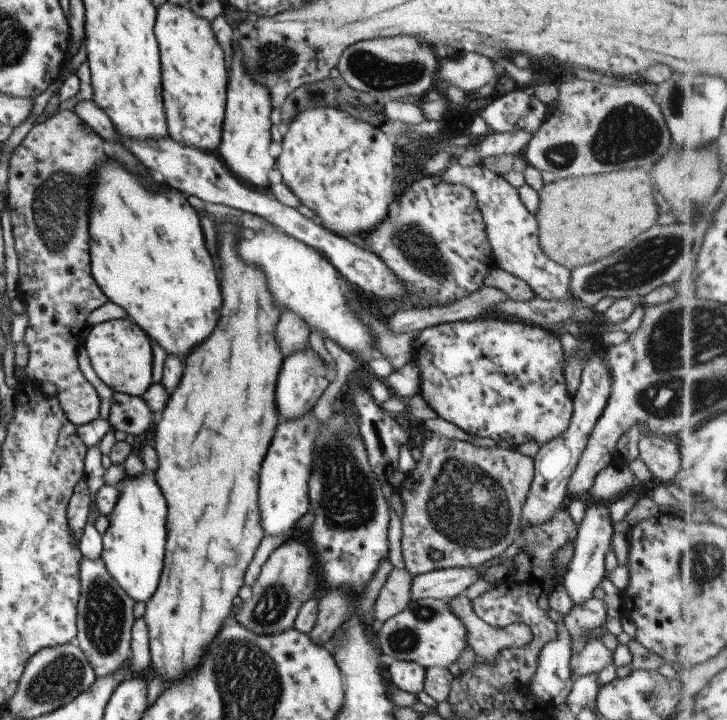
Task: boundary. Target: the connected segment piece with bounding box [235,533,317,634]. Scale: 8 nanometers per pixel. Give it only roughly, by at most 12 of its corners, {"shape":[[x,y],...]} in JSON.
{"shape":[[309,542],[275,548],[235,612],[253,634],[292,628],[315,594]]}

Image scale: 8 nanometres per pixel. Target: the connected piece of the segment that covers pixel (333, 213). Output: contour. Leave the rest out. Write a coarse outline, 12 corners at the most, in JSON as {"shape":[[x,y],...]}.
{"shape":[[331,108],[295,114],[275,166],[321,226],[363,238],[398,150]]}

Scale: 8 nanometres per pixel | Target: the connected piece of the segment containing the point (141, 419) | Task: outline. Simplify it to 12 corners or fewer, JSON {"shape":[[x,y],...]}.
{"shape":[[113,393],[107,422],[135,438],[151,430],[142,397]]}

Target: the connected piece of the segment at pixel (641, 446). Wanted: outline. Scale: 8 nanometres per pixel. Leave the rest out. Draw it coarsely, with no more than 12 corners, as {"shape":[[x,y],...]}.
{"shape":[[642,433],[638,460],[656,486],[673,483],[680,455],[672,438]]}

